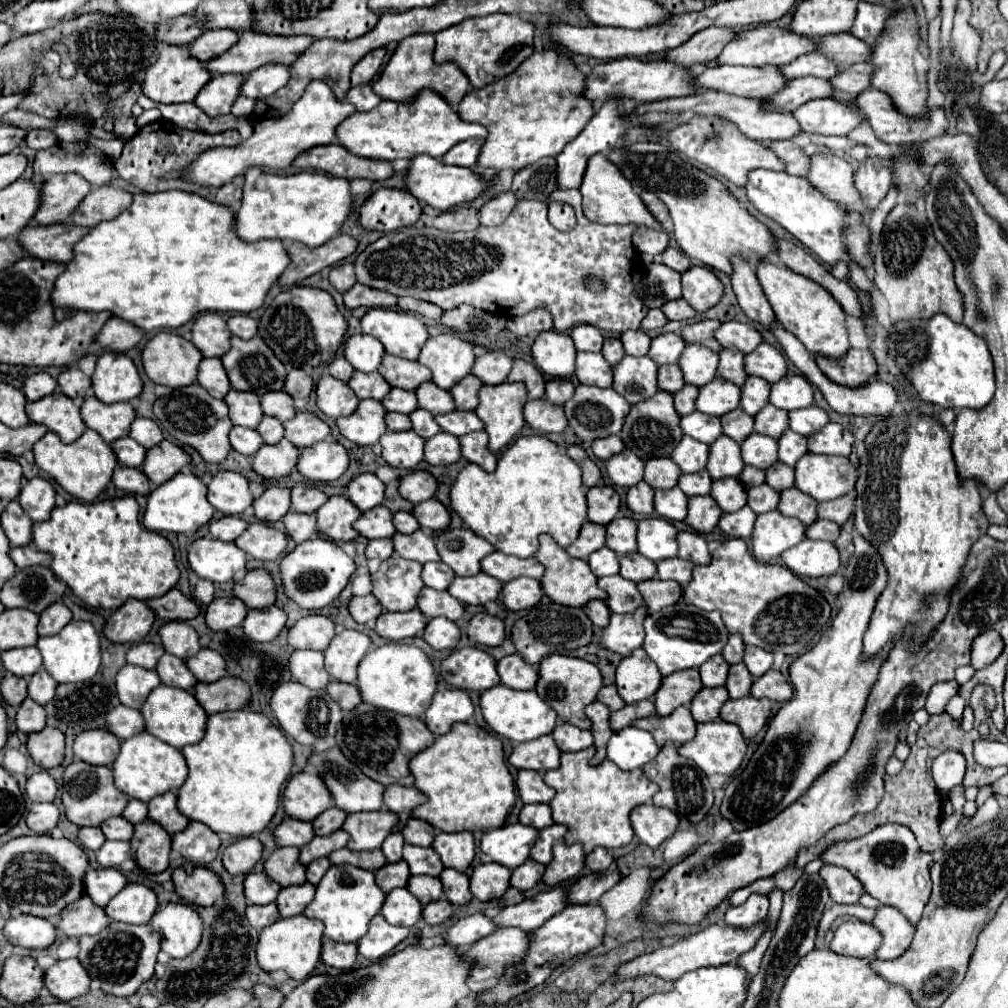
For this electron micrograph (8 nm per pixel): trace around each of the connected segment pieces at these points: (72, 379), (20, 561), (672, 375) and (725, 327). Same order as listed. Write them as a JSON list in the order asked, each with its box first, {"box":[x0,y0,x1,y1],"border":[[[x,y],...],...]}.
[{"box":[58,367,90,399],"border":[[[68,367],[58,375],[58,389],[68,395],[70,399],[82,399],[86,395],[86,391],[90,389],[90,377],[86,377],[80,369],[76,367]]]},{"box":[8,545,52,567],"border":[[[26,545],[26,547],[12,547],[8,555],[16,563],[16,567],[28,567],[28,565],[44,565],[44,567],[48,567],[50,561],[52,561],[52,557],[48,553],[36,551],[30,545]]]},{"box":[658,365,684,393],"border":[[[660,365],[658,367],[658,387],[668,393],[676,393],[684,385],[678,365]]]},{"box":[714,321,762,355],"border":[[[726,321],[726,323],[722,323],[714,331],[714,337],[720,343],[720,347],[734,347],[734,349],[742,351],[744,355],[750,353],[750,351],[754,351],[762,343],[760,333],[752,325],[738,323],[738,321]]]}]

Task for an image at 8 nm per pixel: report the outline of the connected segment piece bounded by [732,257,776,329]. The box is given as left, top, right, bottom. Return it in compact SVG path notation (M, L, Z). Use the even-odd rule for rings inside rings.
M740 257L732 259L732 265L734 265L732 289L738 297L738 305L742 307L742 311L746 313L748 319L754 319L756 323L764 325L766 329L772 329L772 325L776 321L774 311L758 283L754 269L750 267L748 261L744 261Z

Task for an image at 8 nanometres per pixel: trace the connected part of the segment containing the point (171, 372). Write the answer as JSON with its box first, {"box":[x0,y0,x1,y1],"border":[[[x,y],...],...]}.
{"box":[142,331,200,389],"border":[[[166,331],[154,335],[142,351],[146,375],[154,383],[172,389],[186,387],[196,381],[200,359],[200,351],[190,341]]]}

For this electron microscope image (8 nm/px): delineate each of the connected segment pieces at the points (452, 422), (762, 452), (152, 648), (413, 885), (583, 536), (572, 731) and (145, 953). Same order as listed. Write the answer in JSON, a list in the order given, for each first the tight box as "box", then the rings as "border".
[{"box":[434,411,484,437],"border":[[[450,411],[446,415],[436,415],[434,419],[442,431],[456,435],[456,437],[484,429],[484,425],[480,423],[474,411]]]},{"box":[742,433,778,469],"border":[[[752,433],[748,435],[746,441],[742,441],[742,459],[746,465],[758,467],[758,469],[766,469],[768,465],[772,465],[778,455],[776,455],[776,439],[760,435],[760,433]]]},{"box":[126,643,164,669],"border":[[[134,643],[128,649],[126,661],[132,663],[132,665],[138,665],[138,667],[144,667],[144,669],[154,669],[162,655],[164,655],[162,645],[156,645],[156,643]]]},{"box":[406,875,442,905],"border":[[[420,875],[420,877],[410,877],[408,887],[406,887],[422,905],[436,901],[442,897],[442,883],[438,877],[430,875]]]},{"box":[566,521,606,559],"border":[[[588,521],[584,523],[578,539],[566,547],[566,553],[576,559],[588,559],[592,551],[598,551],[604,547],[604,535],[606,535],[606,529],[602,525]]]},{"box":[552,723,592,751],"border":[[[558,723],[552,731],[552,737],[560,751],[580,751],[592,745],[592,733],[582,731],[570,723]]]},{"box":[78,921,160,997],"border":[[[112,921],[98,935],[80,937],[78,961],[88,971],[90,979],[100,981],[100,989],[106,995],[130,997],[138,991],[142,983],[152,979],[158,951],[160,951],[160,935],[152,931],[150,925],[128,925]]]}]

